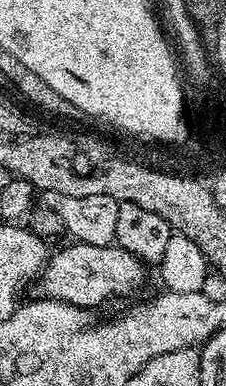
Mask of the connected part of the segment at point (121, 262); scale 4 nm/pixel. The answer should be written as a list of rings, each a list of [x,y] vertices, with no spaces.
[[[70,243],[60,253],[48,256],[43,272],[37,278],[38,296],[49,301],[67,301],[80,307],[96,307],[102,301],[139,289],[146,279],[144,262],[118,245],[85,245]]]

